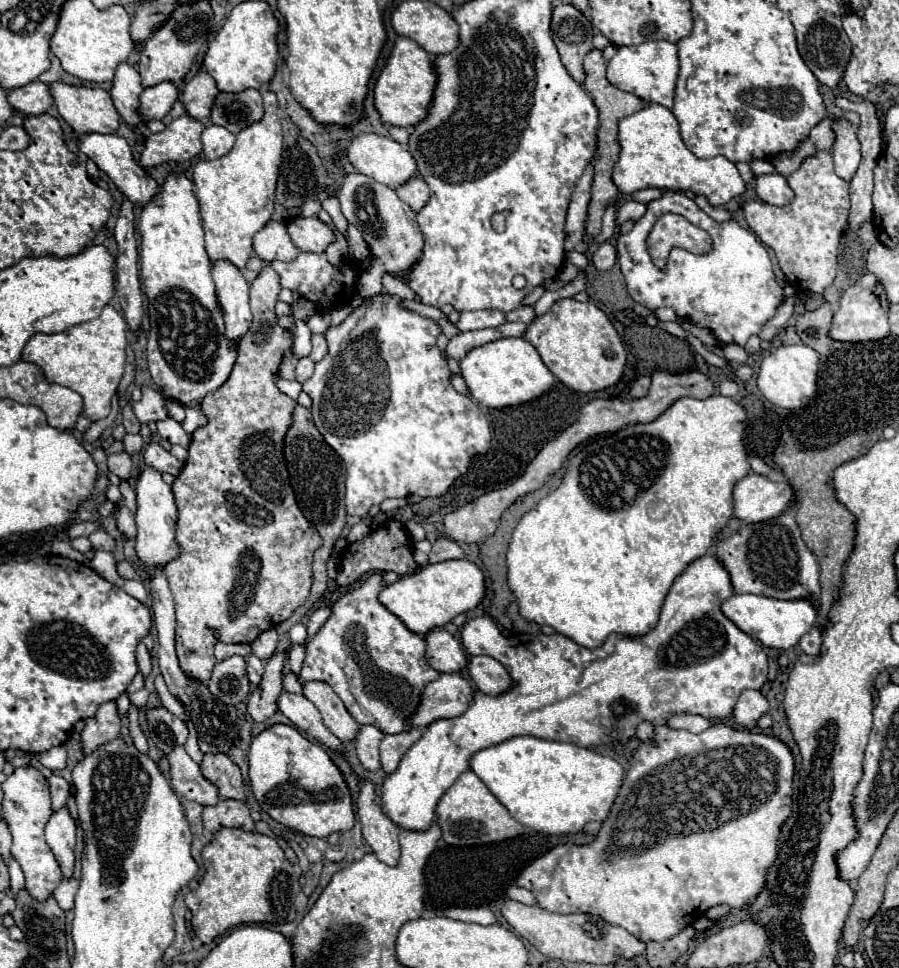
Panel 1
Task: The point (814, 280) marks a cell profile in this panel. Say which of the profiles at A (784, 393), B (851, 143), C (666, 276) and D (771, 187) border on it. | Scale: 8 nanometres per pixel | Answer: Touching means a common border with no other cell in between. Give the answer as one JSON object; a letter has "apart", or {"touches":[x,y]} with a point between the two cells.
{"A":"apart","B":{"touches":[835,171]},"C":{"touches":[761,241]},"D":{"touches":[781,205]}}

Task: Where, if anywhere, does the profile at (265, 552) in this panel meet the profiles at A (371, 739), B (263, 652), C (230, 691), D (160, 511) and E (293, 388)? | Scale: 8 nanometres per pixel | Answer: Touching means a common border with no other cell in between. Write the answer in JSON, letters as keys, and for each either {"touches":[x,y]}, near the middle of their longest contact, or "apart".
{"A":"apart","B":{"touches":[261,632]},"C":{"touches":[211,671]},"D":{"touches":[176,528]},"E":{"touches":[281,390]}}

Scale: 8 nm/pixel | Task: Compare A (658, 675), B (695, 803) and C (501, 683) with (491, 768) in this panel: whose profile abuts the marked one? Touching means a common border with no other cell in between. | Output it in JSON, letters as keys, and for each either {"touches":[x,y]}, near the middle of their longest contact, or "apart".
{"A":{"touches":[531,736]},"B":{"touches":[620,788]},"C":"apart"}

